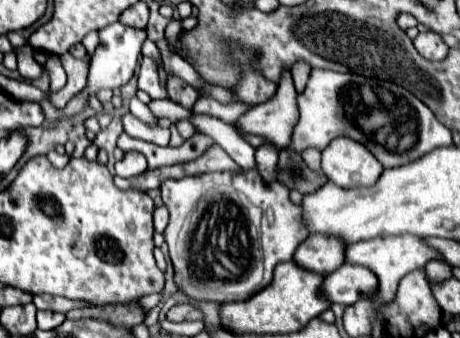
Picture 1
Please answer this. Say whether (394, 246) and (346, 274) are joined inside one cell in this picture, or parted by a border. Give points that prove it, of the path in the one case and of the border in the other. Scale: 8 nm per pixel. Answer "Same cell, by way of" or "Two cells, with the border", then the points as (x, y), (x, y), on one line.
Two cells, with the border (344, 264), (351, 264), (356, 266), (360, 265), (364, 268), (367, 268), (368, 270), (371, 270), (374, 273), (376, 280), (378, 280), (377, 290)

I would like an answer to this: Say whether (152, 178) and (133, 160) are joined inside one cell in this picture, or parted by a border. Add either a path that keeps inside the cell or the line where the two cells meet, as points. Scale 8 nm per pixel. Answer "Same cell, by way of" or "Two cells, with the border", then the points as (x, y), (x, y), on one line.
Two cells, with the border (116, 174), (119, 177), (124, 178), (134, 177), (135, 175), (139, 175), (139, 173), (143, 173), (143, 171), (146, 171), (148, 168)

